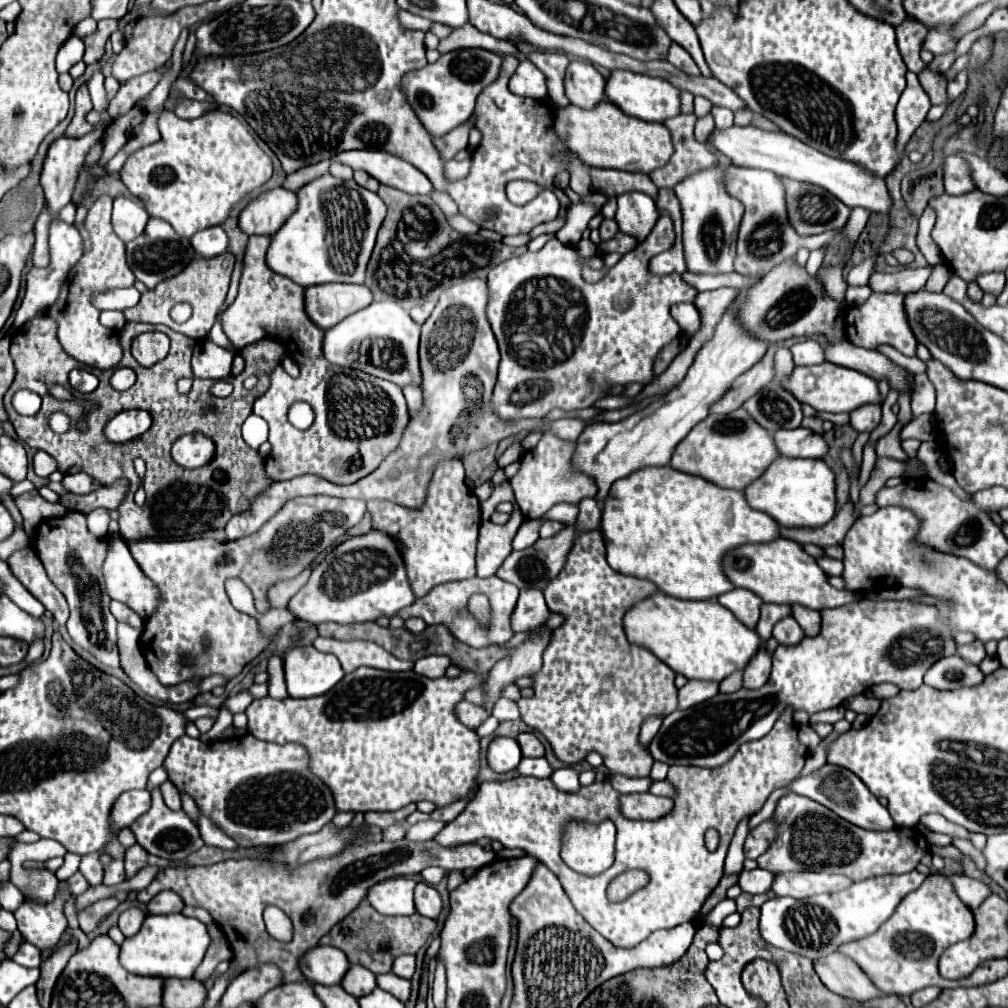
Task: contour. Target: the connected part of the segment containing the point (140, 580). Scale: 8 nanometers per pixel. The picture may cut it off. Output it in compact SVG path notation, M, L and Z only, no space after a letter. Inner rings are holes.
M111 538L103 562L105 590L111 600L119 600L147 618L157 606L159 590L133 560L123 538Z

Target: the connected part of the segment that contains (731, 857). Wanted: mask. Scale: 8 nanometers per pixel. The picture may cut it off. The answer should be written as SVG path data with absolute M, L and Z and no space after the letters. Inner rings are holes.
M743 818L735 830L734 837L730 843L728 853L725 858L725 874L739 874L744 869L743 862L745 860L745 856L743 852L743 845L749 832L748 822L749 818Z

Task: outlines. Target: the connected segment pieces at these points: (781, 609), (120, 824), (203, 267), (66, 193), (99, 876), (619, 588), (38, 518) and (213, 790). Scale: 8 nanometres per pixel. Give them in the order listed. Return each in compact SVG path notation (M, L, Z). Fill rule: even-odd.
M763 604L761 606L761 618L759 618L759 624L755 628L755 632L763 638L763 640L769 640L771 638L771 630L773 626L791 616L791 606L783 606L783 604Z
M129 790L127 794L121 794L111 810L111 826L115 830L121 830L125 826L131 826L135 818L141 818L151 808L151 792L149 790Z
M225 252L221 256L215 256L215 258L195 258L191 262L191 266L187 266L181 274L177 274L175 278L169 278L165 282L159 282L153 290L147 290L145 294L141 294L141 300L137 306L133 308L127 308L125 310L125 318L131 320L131 322L147 322L147 324L165 324L169 326L171 330L175 332L181 332L193 340L199 340L199 338L205 338L211 330L211 326L215 324L215 316L217 316L217 310L223 306L225 298L231 283L231 272L233 272L233 264L235 264L235 256ZM179 302L187 302L191 304L193 308L193 314L191 318L181 324L181 326L175 326L169 312L175 304Z
M99 124L95 132L79 138L79 140L55 140L47 152L43 172L41 172L41 186L45 190L47 206L53 216L61 212L63 206L71 202L71 192L77 180L77 172L83 166L83 158L89 148L101 138L105 124ZM75 142L75 148L71 148Z
M93 852L93 854L87 854L87 856L81 858L81 868L79 868L79 872L87 878L87 882L89 882L91 886L99 886L101 880L103 880L103 866L101 866L101 862L99 862L99 856L101 856L101 854L103 854L103 852Z
M567 524L555 536L539 538L533 546L521 552L511 552L507 556L507 562L503 562L503 566L497 570L497 576L501 580L511 582L517 588L543 590L549 610L561 612L565 616L565 624L553 630L551 644L543 654L541 670L531 676L533 696L520 698L517 701L520 717L527 726L541 732L551 742L557 758L567 764L575 764L583 760L587 752L597 750L599 754L603 754L605 766L609 768L611 774L647 778L651 774L655 760L651 758L649 750L643 744L639 744L639 728L643 718L649 714L671 714L673 710L677 710L677 688L673 684L675 672L667 664L663 664L655 654L651 654L647 648L629 644L623 628L623 616L637 602L653 596L657 592L657 586L649 580L619 574L607 564L607 550L605 550L601 528L589 530L587 534L581 536L579 534L581 530L577 524Z
M37 490L25 492L15 498L15 504L23 516L23 526L29 538L35 536L37 524L41 524L44 519L51 517L62 517L67 513L67 509L59 502L47 502L41 498Z
M251 734L235 736L217 742L201 742L191 736L181 736L163 762L169 780L193 796L197 806L211 816L227 834L237 842L237 846L279 846L287 844L303 834L313 834L321 830L337 814L333 796L329 788L307 770L307 752L299 744L271 744L257 740Z

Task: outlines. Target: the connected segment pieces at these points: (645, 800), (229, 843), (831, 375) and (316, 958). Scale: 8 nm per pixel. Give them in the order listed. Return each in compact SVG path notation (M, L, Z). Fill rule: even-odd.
M623 794L621 796L621 812L627 818L663 818L673 808L671 798L661 798L653 794Z
M199 810L199 830L201 836L205 838L205 844L223 850L235 850L235 842L223 830L219 830L219 826L215 826L215 822L211 822L211 818L207 818L201 810Z
M823 362L819 366L803 366L803 368L795 368L793 374L789 376L787 382L783 382L783 388L787 388L799 402L805 402L809 406L813 406L815 410L823 410L823 412L853 412L859 406L865 404L883 404L877 380L871 376L863 376L857 370L851 368L843 368L831 362Z
M315 946L307 952L307 958L301 958L301 970L305 978L323 986L341 984L349 966L351 964L347 962L347 956L339 948L331 946Z

